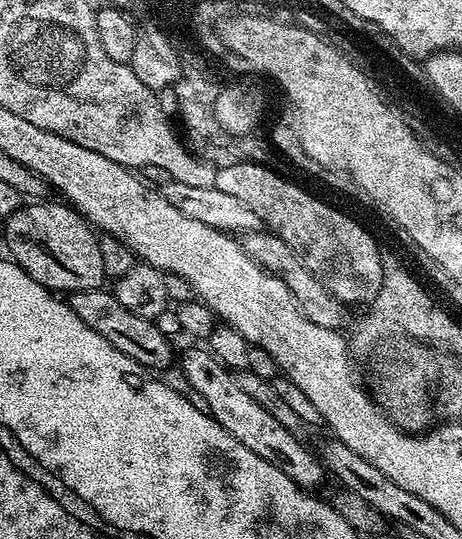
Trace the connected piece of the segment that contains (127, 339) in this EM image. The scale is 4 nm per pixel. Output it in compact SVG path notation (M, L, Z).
M99 287L89 292L70 292L67 293L66 303L70 310L74 310L74 314L78 314L78 318L82 318L82 322L86 322L86 326L90 326L90 330L94 330L94 334L102 334L102 338L106 338L106 342L110 342L114 350L122 350L126 358L134 358L134 362L149 370L169 367L173 363L172 352L174 353L170 337L158 330L156 321L138 318L138 314L126 310L126 306L118 302L115 291L104 291L103 287Z

